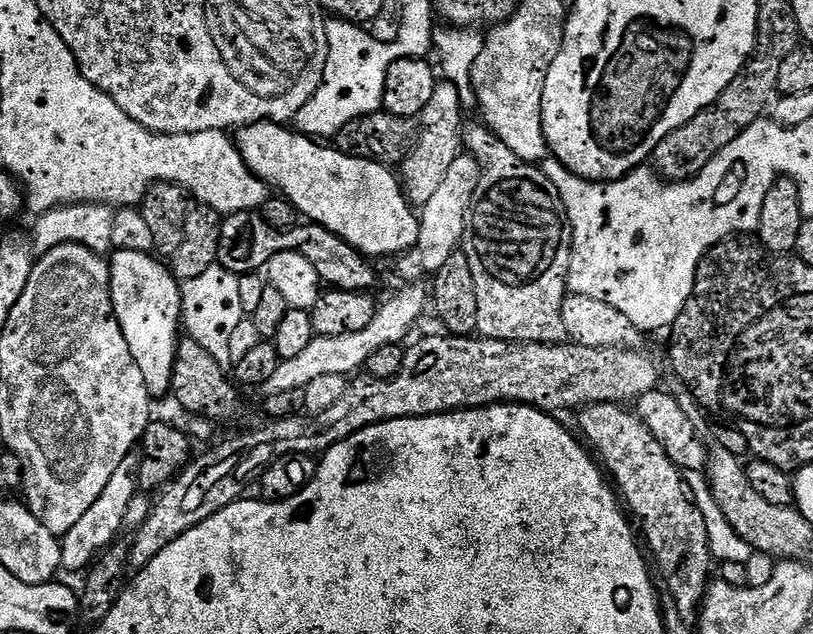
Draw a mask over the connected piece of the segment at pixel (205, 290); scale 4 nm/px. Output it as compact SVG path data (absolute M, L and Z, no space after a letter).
M213 266L192 280L183 281L180 288L180 314L182 328L191 339L204 347L209 354L223 353L230 338L241 327L240 319L246 316L240 301L240 281L233 272Z

